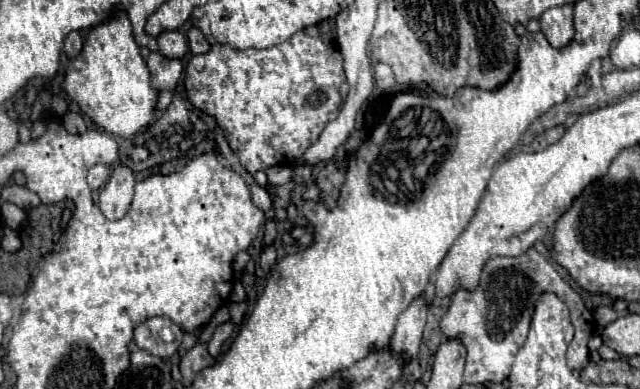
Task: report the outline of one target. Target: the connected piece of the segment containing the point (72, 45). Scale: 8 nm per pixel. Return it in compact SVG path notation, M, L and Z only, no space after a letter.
M69 32L65 38L65 54L67 58L77 58L77 54L83 50L83 38L79 32Z

